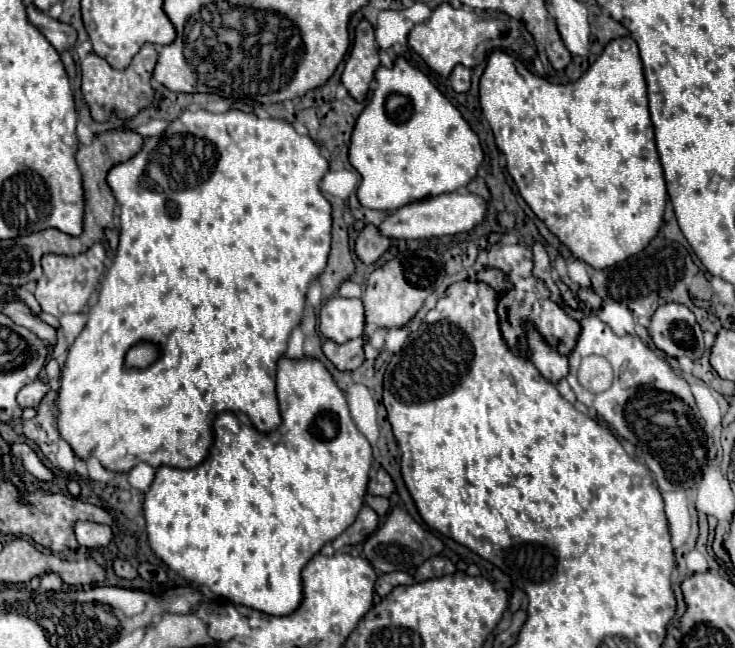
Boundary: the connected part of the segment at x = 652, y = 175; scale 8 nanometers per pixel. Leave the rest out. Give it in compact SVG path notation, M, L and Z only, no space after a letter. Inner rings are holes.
M618 37L618 39L610 41L604 47L602 55L594 61L594 65L576 83L568 83L568 85L548 83L546 79L532 75L526 69L526 65L522 61L518 61L514 55L508 55L506 51L494 51L490 55L486 71L480 79L480 105L482 105L482 115L486 117L486 121L492 127L498 149L506 155L506 169L512 175L514 183L518 185L520 195L530 205L530 209L548 225L548 229L572 251L572 255L576 259L592 265L594 269L604 269L604 267L616 265L616 263L640 253L656 237L656 233L660 231L660 225L662 225L668 193L666 193L666 181L664 181L660 157L658 157L656 143L654 143L654 127L652 127L652 119L650 119L650 111L648 111L648 95L646 95L646 81L644 81L644 73L642 73L642 61L638 55L638 45L632 37Z

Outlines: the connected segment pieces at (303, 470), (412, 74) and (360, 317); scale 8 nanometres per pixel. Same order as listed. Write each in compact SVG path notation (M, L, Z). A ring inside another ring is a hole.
M286 357L280 359L278 363L278 377L276 377L276 393L278 393L278 403L282 409L282 425L272 431L272 433L258 433L252 425L242 425L234 413L222 413L214 421L214 445L208 453L208 457L194 469L176 469L176 467L158 467L156 469L156 479L150 485L150 489L144 495L144 519L146 519L146 533L148 533L148 543L150 549L158 559L162 559L172 571L176 571L180 577L184 577L192 585L206 585L212 593L218 597L234 603L234 605L246 605L256 611L268 613L268 615L288 615L292 609L300 607L302 601L302 569L304 565L320 553L320 549L326 543L332 543L348 525L354 523L366 495L366 485L368 485L368 471L372 465L372 447L368 439L358 431L354 425L348 403L344 393L338 389L334 383L332 375L328 369L316 361L316 359L300 359L300 361L290 361Z
M402 57L396 59L392 69L380 67L376 71L376 83L378 87L374 89L368 107L360 113L350 143L350 163L362 175L362 183L358 187L360 205L380 211L400 209L412 201L436 197L440 193L450 193L460 187L466 187L476 177L484 153L478 135L462 119L460 111L430 83L430 79L424 73L414 69Z
M332 297L320 309L320 333L342 345L364 333L364 307L360 299Z

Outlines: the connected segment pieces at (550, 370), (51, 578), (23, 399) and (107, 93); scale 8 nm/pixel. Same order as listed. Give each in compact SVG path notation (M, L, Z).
M528 321L524 323L526 339L528 339L528 351L530 351L530 361L536 365L536 369L542 373L544 379L550 383L558 383L562 377L568 375L568 359L556 349L552 349L544 337L534 329L534 325Z
M48 573L40 579L40 591L60 591L62 589L62 579L54 573Z
M36 379L34 383L26 385L20 393L18 393L18 403L20 407L38 407L38 403L44 399L44 395L50 391L50 385L42 379Z
M152 43L144 45L132 59L132 63L126 69L112 69L102 57L96 53L90 53L80 61L82 71L82 95L90 107L90 113L96 121L110 121L112 115L126 121L132 119L140 109L150 107L154 101L154 89L150 85L152 71L156 67L158 51Z

